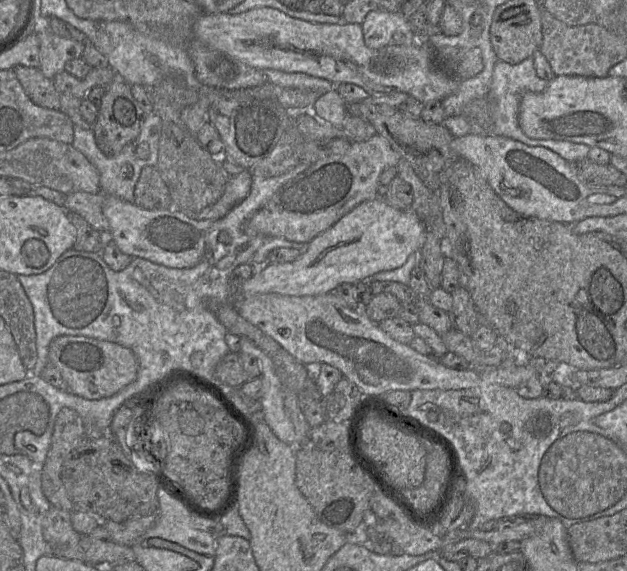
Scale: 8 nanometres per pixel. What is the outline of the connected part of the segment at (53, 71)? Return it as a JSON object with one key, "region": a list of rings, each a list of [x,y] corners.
{"region":[[[44,25],[36,32],[39,38],[39,55],[41,72],[50,79],[65,71],[67,61],[82,58],[85,44],[76,40],[60,37]]]}

